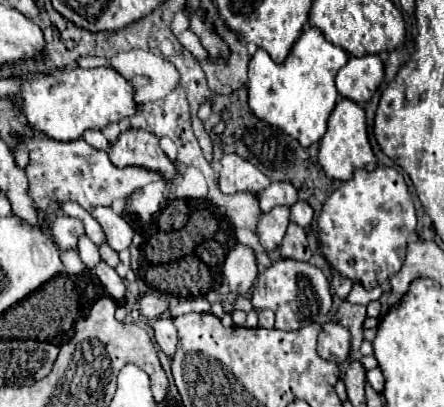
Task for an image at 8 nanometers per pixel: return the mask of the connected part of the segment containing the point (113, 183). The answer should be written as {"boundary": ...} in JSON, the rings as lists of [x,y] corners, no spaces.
{"boundary":[[[41,136],[41,140],[29,140],[27,148],[31,158],[29,166],[25,168],[29,178],[29,194],[35,206],[45,214],[57,210],[53,202],[69,202],[69,200],[81,204],[87,212],[91,212],[97,206],[111,206],[115,200],[125,200],[133,190],[153,180],[161,180],[157,172],[145,168],[113,166],[103,150],[95,150],[83,140],[57,142],[47,136]]]}

